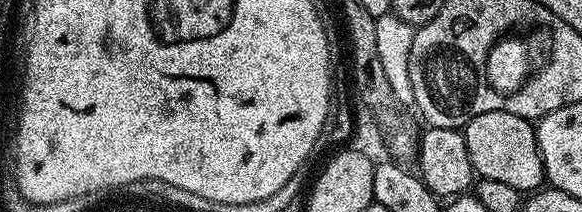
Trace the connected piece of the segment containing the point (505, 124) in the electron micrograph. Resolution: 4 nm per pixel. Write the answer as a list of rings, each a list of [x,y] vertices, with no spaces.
[[[502,109],[487,111],[483,115],[475,115],[475,119],[464,125],[463,132],[471,155],[471,167],[478,178],[507,183],[522,195],[532,194],[546,184],[537,131],[530,118],[511,115]]]

